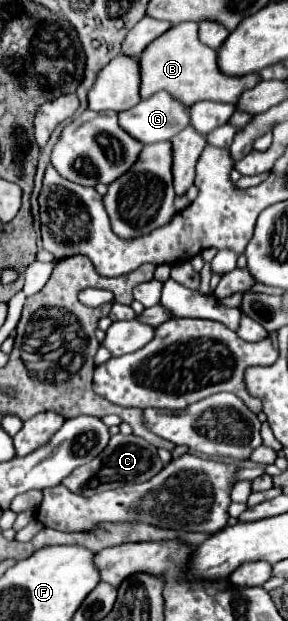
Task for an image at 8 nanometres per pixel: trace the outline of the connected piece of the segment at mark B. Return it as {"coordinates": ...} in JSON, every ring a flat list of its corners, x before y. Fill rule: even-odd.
{"coordinates":[[196,22,176,24,166,34,156,38,146,48,146,54,140,56,140,74,142,74,142,86,140,86,142,98,150,98,158,90,166,90,174,94,174,98,186,102,186,106,192,106,198,100,238,104,242,92,254,88,262,80,258,72,246,76,226,76,218,68,218,52,200,42]]}

